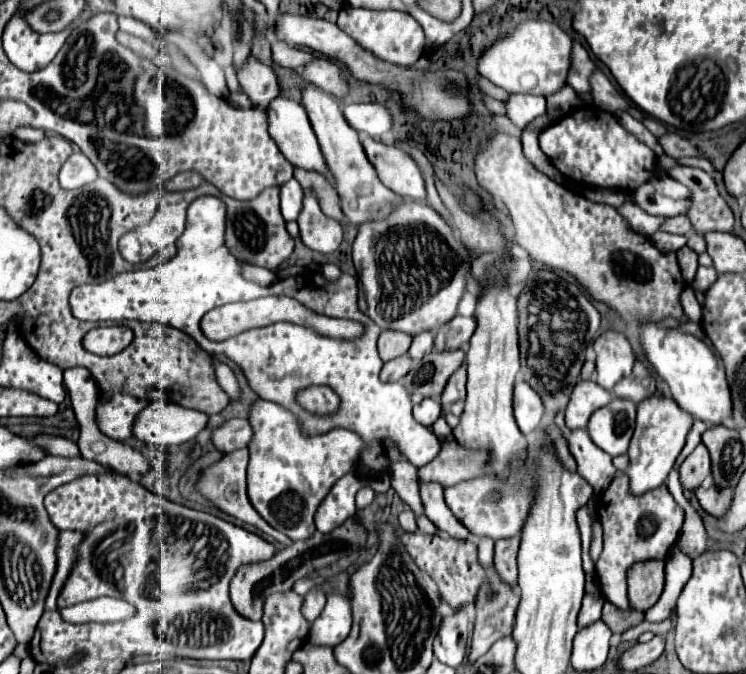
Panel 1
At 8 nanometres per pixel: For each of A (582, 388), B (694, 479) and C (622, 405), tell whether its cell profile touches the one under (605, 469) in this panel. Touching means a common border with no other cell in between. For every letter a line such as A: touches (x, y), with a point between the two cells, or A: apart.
A: touches (570, 428)
B: apart
C: touches (597, 445)

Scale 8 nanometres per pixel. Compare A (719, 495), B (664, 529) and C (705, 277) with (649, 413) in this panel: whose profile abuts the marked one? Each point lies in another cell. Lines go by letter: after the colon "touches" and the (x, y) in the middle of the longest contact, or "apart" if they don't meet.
A: apart
B: touches (642, 494)
C: apart

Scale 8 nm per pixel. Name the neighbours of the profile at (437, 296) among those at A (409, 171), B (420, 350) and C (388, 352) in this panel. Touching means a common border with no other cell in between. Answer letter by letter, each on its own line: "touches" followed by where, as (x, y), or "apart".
A: touches (414, 199)
B: touches (424, 331)
C: touches (398, 330)

